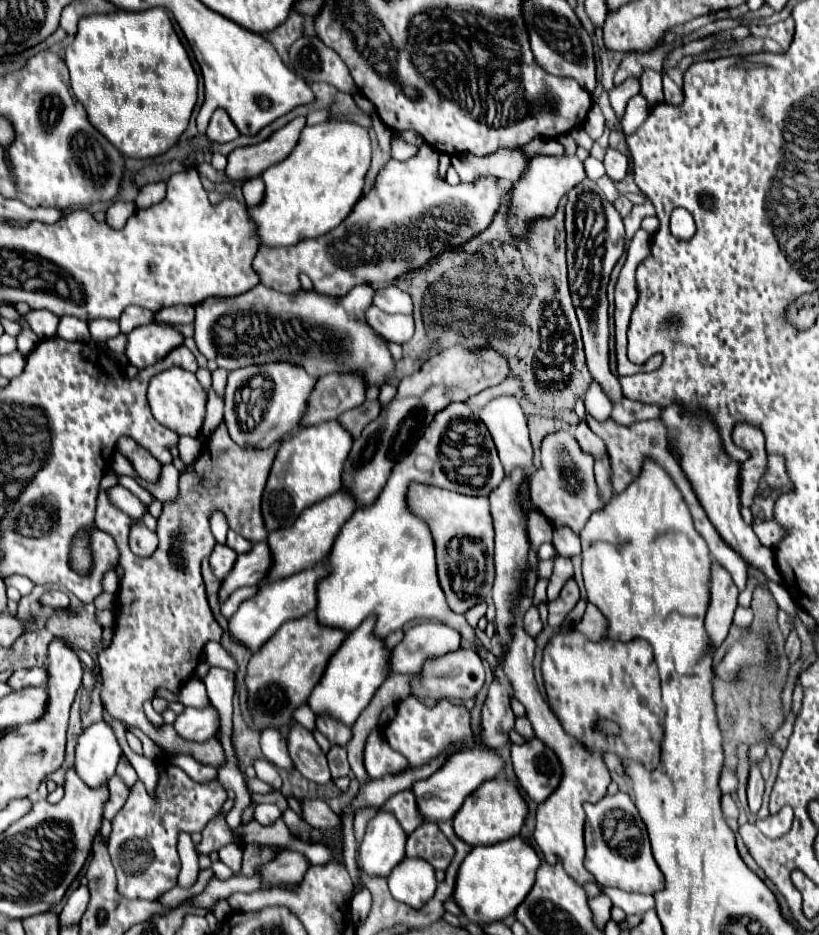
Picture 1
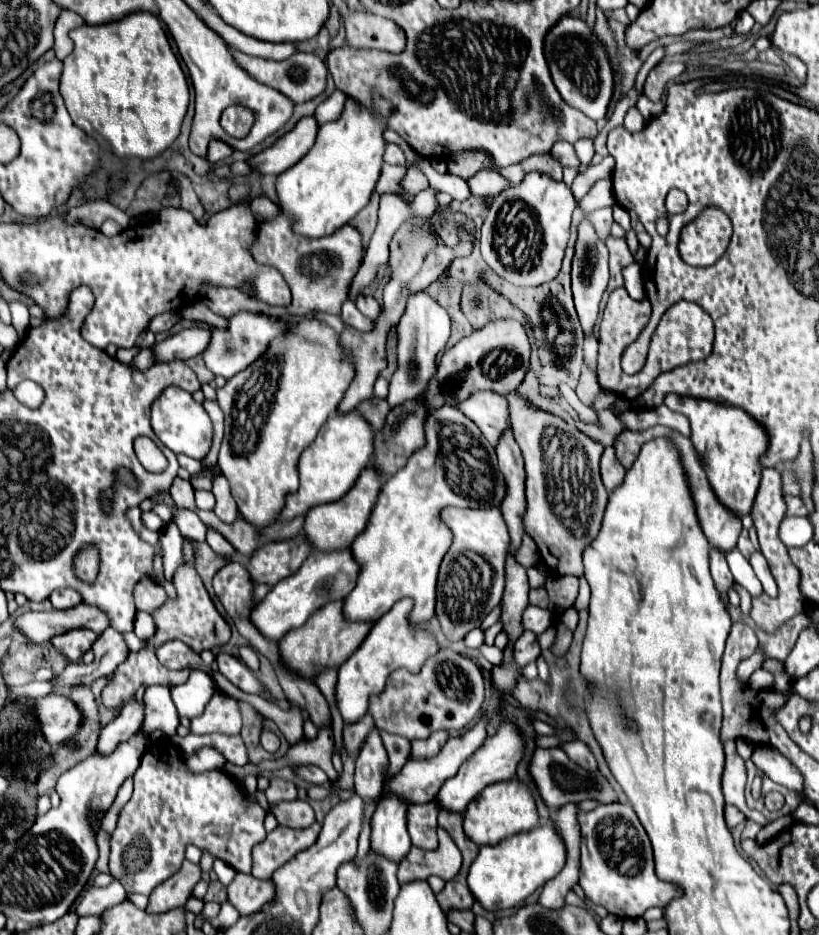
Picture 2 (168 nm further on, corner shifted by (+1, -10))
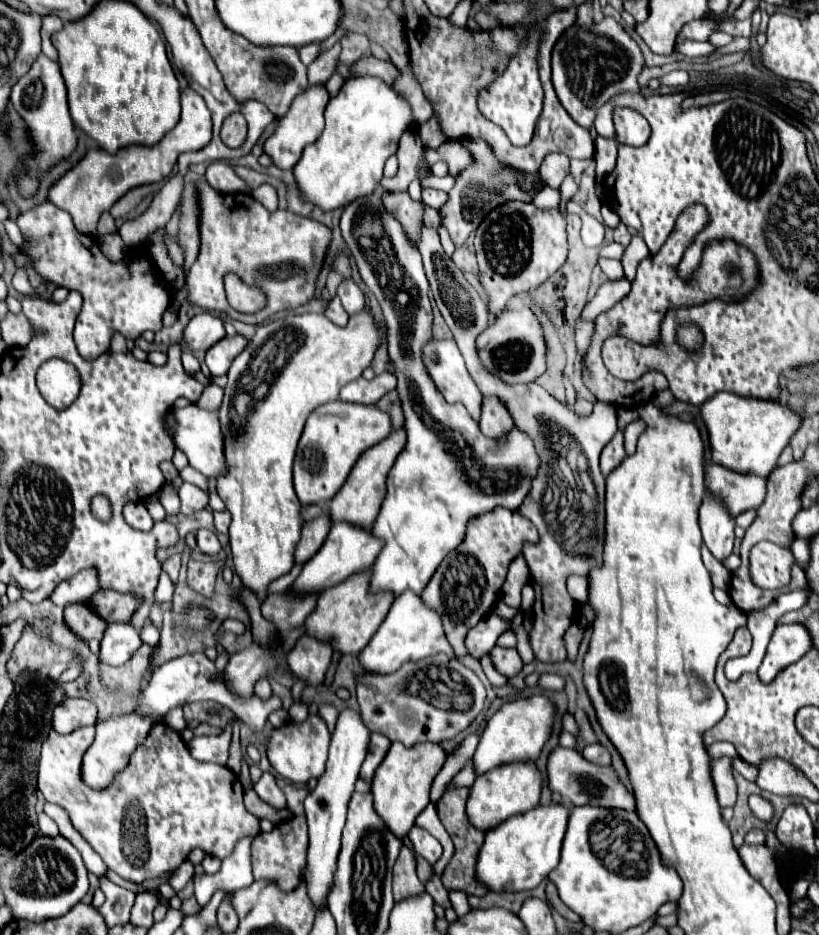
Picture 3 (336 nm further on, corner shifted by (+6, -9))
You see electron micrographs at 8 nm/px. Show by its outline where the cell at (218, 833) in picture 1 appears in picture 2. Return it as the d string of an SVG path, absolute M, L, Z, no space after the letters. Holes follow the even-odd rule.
M185 861L181 871L177 871L175 875L171 875L171 879L167 879L167 883L163 883L163 885L155 887L155 891L151 891L145 911L147 913L163 913L163 911L171 911L175 907L183 907L191 895L193 885L199 879L201 879L199 865Z

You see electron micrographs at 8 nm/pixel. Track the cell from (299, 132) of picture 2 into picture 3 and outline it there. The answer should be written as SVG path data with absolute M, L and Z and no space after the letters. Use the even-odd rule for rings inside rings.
M322 84L310 86L310 90L306 94L300 94L296 98L296 102L290 106L288 114L284 114L280 118L280 126L276 128L276 132L264 142L264 152L272 158L274 166L278 166L280 170L292 170L292 166L300 160L302 150L310 142L316 142L316 138L320 138L320 134L324 130L324 116L322 114L324 114L326 104L328 104L328 94Z

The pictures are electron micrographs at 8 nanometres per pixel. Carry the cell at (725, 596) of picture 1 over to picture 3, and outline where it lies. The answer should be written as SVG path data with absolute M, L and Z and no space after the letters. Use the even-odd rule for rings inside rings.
M706 492L700 508L700 530L704 544L718 562L724 562L732 554L734 526L734 518L730 518L726 506L722 506L718 498L712 498L712 494Z

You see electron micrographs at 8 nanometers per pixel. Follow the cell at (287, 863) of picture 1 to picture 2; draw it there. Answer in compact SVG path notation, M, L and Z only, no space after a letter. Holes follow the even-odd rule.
M237 873L233 883L227 887L227 899L239 911L239 915L257 913L273 897L275 897L273 883L269 879L267 881L253 879L253 875Z

